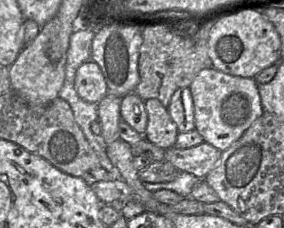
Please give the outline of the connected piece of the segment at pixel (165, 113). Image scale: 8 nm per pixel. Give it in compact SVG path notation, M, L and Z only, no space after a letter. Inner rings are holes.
M155 98L145 100L145 107L148 122L144 138L165 150L174 146L179 131L168 109Z

